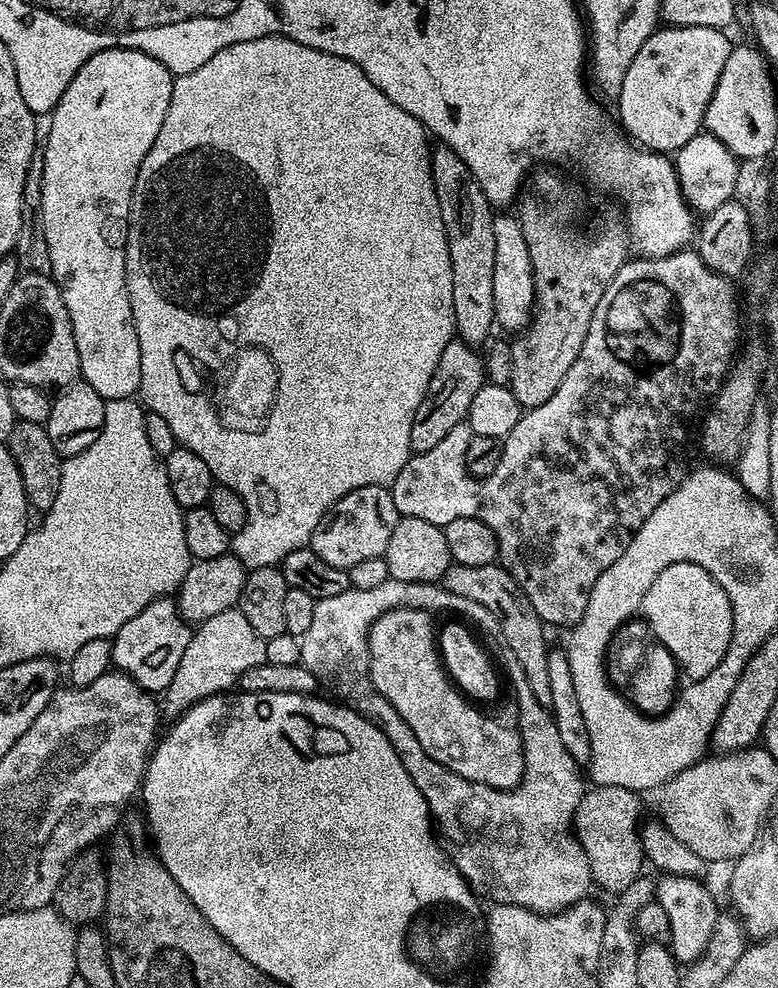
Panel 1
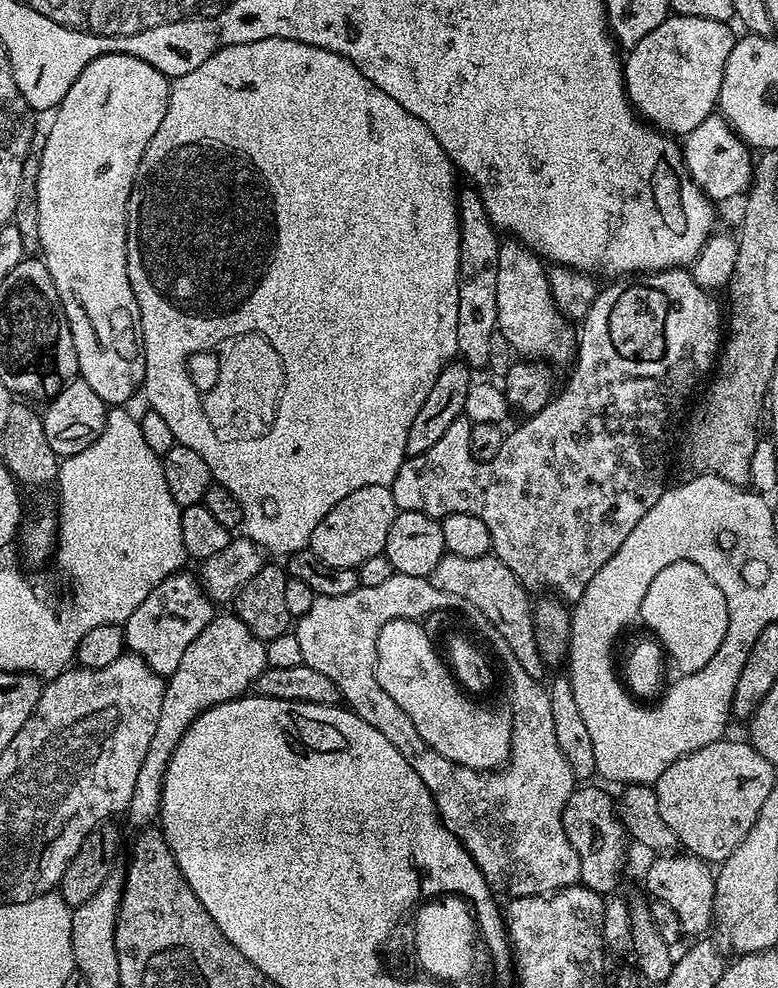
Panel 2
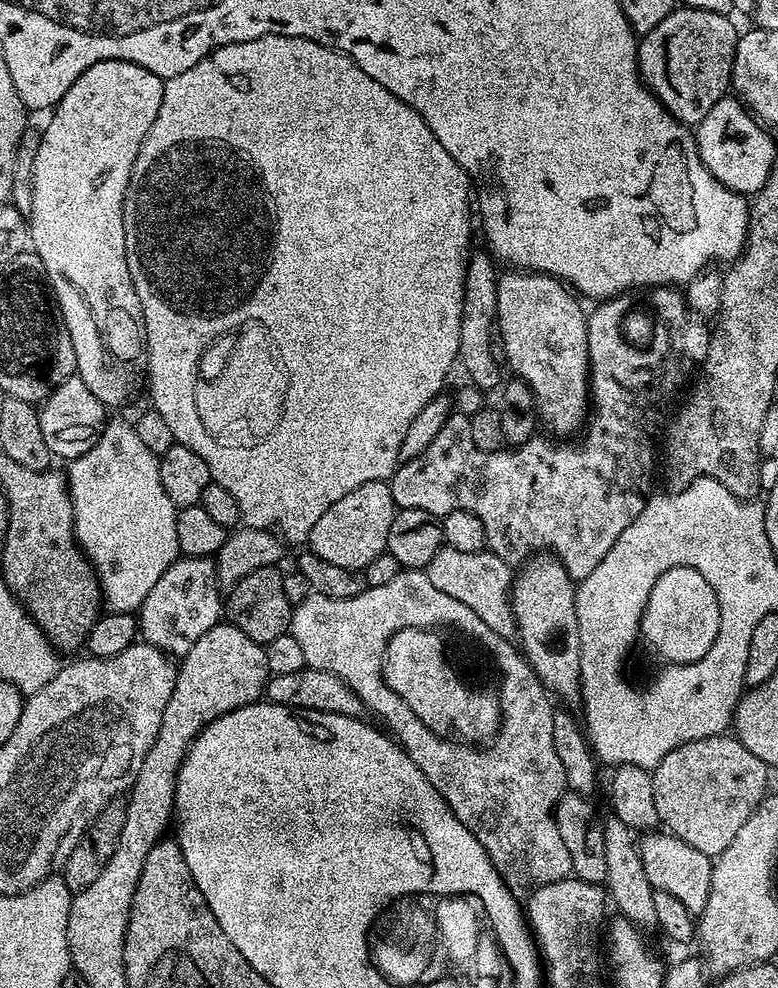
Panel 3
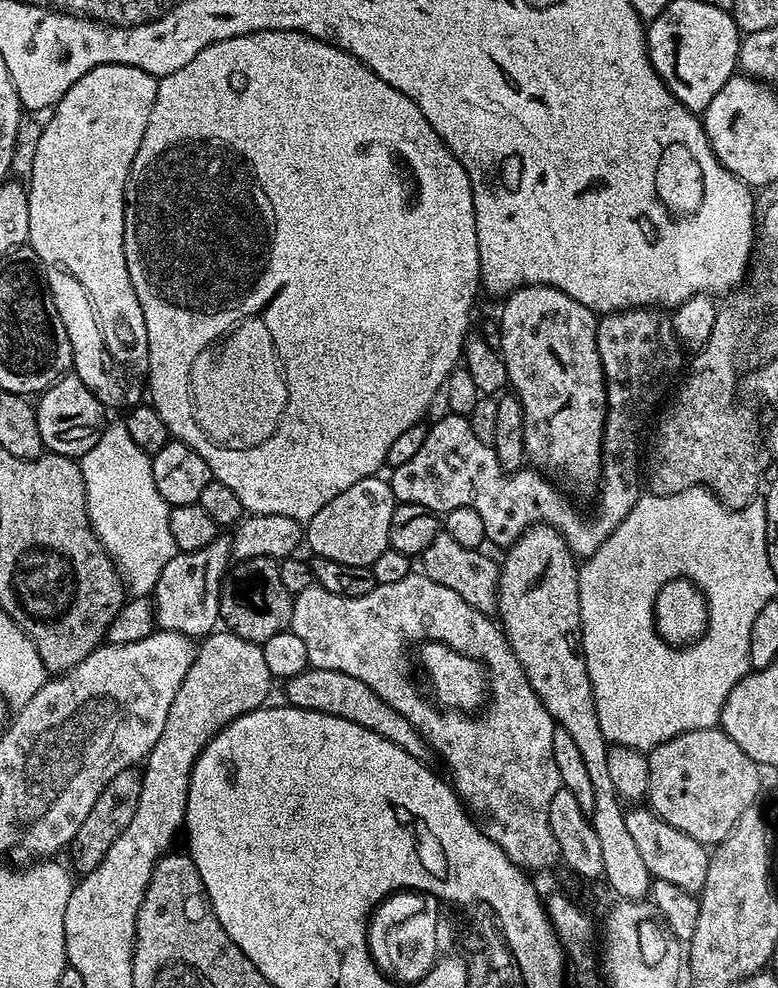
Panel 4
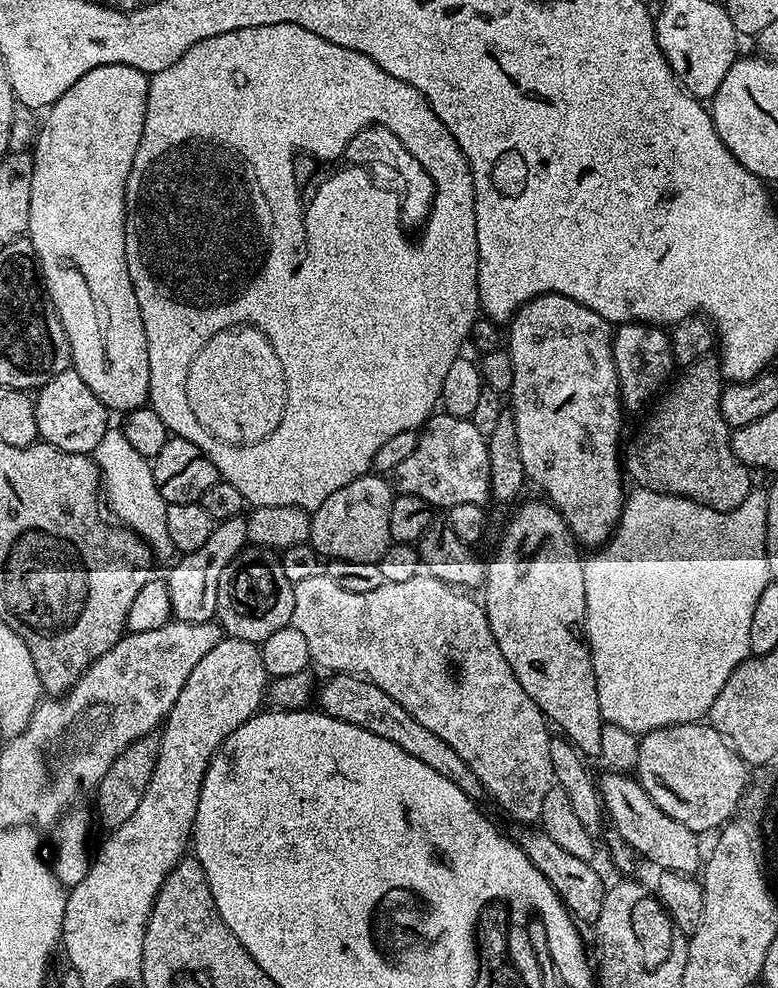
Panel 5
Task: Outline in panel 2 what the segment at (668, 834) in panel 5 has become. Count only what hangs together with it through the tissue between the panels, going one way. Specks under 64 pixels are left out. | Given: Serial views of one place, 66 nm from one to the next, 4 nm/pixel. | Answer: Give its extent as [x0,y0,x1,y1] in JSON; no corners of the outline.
[644,854,716,938]

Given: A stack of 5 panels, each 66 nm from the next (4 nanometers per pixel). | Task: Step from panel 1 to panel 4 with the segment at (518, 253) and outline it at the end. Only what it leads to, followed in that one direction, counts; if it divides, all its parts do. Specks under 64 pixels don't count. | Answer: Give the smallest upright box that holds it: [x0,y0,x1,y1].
[498,284,608,497]

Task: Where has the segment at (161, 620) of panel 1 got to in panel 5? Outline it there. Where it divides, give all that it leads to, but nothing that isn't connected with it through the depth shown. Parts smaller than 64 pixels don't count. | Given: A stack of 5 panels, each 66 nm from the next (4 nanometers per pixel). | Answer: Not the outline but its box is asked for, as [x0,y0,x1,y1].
[166,515,249,622]

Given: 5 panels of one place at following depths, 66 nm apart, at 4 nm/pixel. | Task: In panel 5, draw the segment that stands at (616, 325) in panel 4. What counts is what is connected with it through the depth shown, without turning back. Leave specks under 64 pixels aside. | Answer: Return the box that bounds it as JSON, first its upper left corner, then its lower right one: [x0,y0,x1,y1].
[394,322,674,510]

